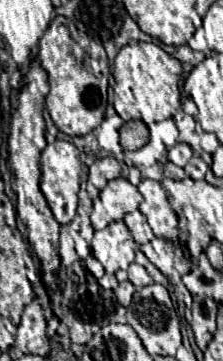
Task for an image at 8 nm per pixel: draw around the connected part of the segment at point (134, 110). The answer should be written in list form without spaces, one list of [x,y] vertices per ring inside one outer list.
[[[129,43],[119,49],[112,67],[115,79],[114,98],[112,105],[117,114],[125,121],[140,120],[146,125],[165,121],[173,117],[181,107],[179,101],[179,77],[181,77],[181,63],[165,53],[155,43]]]

